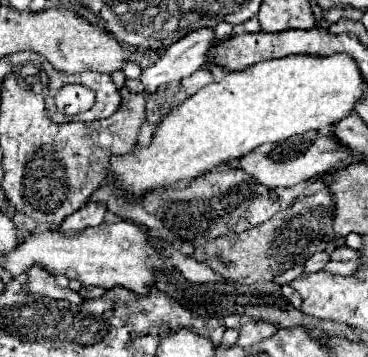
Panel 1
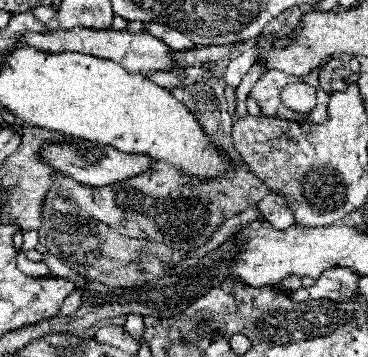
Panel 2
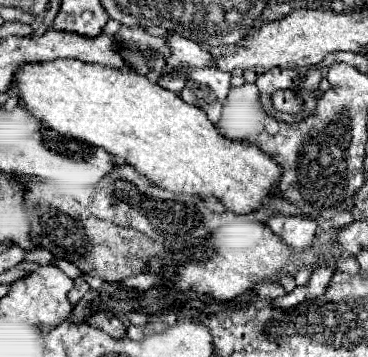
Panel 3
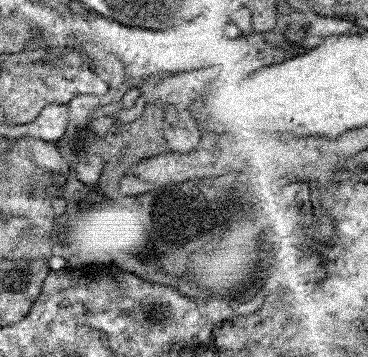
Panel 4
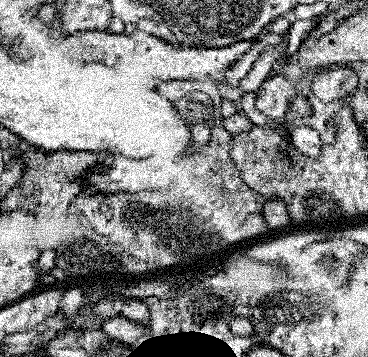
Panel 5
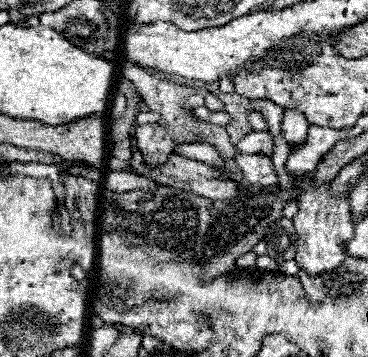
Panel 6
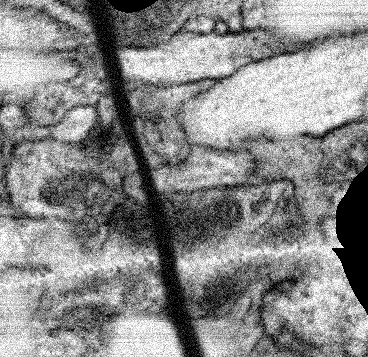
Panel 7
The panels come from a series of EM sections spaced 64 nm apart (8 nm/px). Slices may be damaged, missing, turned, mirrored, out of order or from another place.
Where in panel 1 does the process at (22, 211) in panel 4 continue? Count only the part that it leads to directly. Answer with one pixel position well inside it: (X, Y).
(50, 169)

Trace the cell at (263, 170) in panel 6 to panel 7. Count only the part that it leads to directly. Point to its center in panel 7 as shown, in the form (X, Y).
(111, 178)

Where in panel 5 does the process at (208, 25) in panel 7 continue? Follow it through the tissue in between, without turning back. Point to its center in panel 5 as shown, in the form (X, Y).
(160, 30)

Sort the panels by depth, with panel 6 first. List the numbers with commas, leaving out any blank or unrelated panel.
6, 4, 7, 5, 2, 1, 3

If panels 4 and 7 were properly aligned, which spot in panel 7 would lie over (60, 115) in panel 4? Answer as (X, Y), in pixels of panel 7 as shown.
(84, 117)

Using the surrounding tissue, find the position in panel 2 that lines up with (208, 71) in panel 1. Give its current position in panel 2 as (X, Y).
(159, 71)

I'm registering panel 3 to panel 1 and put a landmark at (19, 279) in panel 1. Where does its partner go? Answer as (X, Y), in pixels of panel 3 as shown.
(348, 279)

